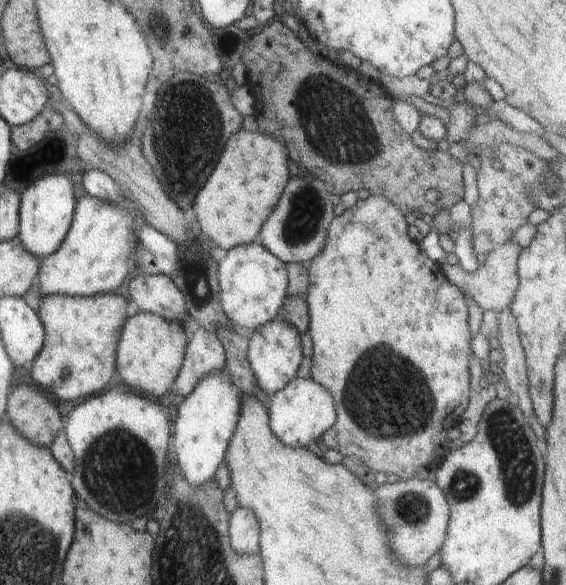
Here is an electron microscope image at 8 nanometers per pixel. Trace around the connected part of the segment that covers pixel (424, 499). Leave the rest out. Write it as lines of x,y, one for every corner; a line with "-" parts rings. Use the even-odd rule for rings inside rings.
410,478
383,483
374,490
381,520
389,530
389,544
401,564
424,566
441,550
449,524
450,508
445,494
434,479

